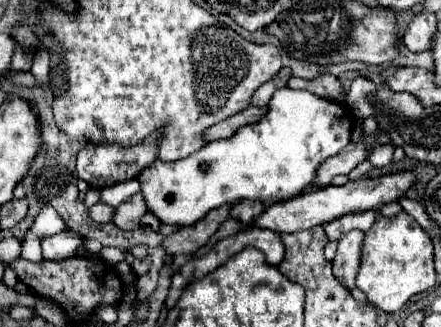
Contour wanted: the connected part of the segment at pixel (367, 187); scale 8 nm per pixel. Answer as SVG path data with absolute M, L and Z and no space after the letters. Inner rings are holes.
M402 171L378 179L358 179L358 181L348 181L346 185L328 185L324 189L312 189L306 191L298 197L292 197L290 201L278 201L272 203L262 215L258 215L250 227L260 227L260 229L272 229L276 233L294 233L302 229L310 229L316 225L324 225L334 221L336 217L344 213L354 213L354 211L366 211L366 209L380 209L386 203L398 201L414 183L414 173L412 171Z

